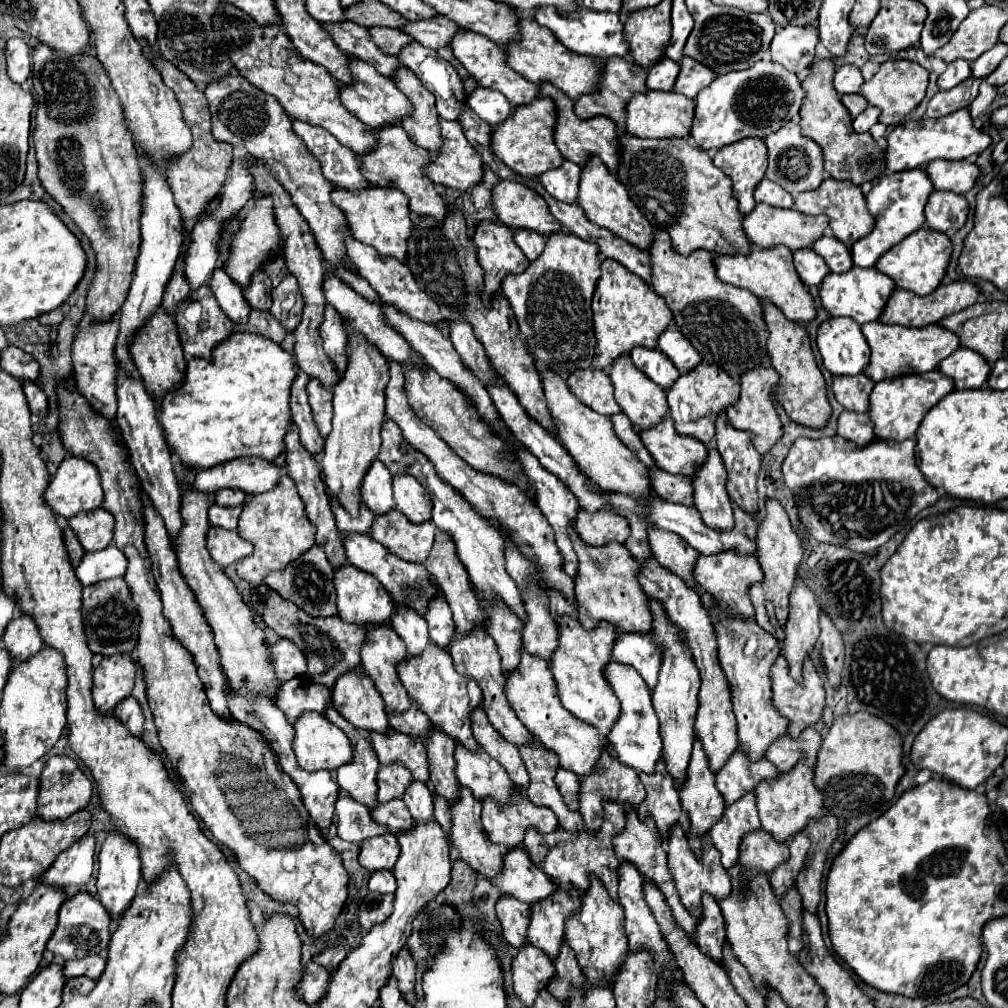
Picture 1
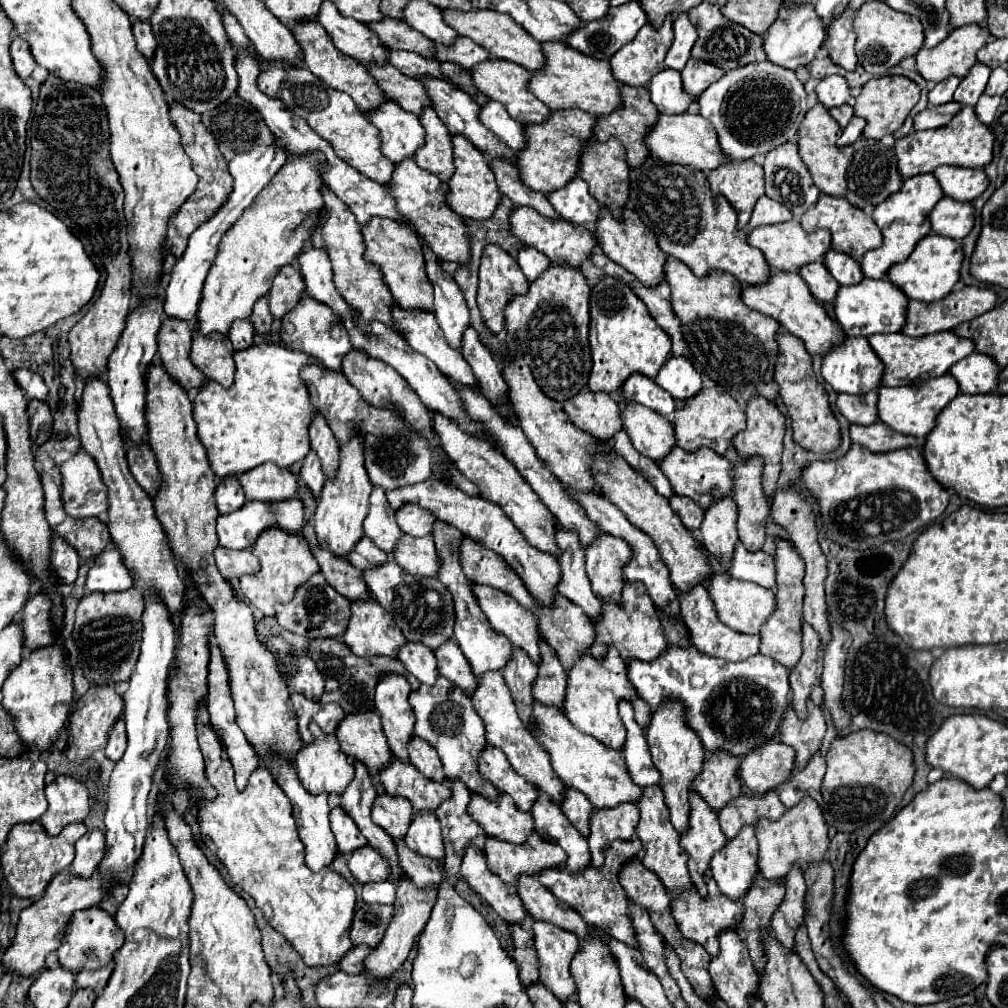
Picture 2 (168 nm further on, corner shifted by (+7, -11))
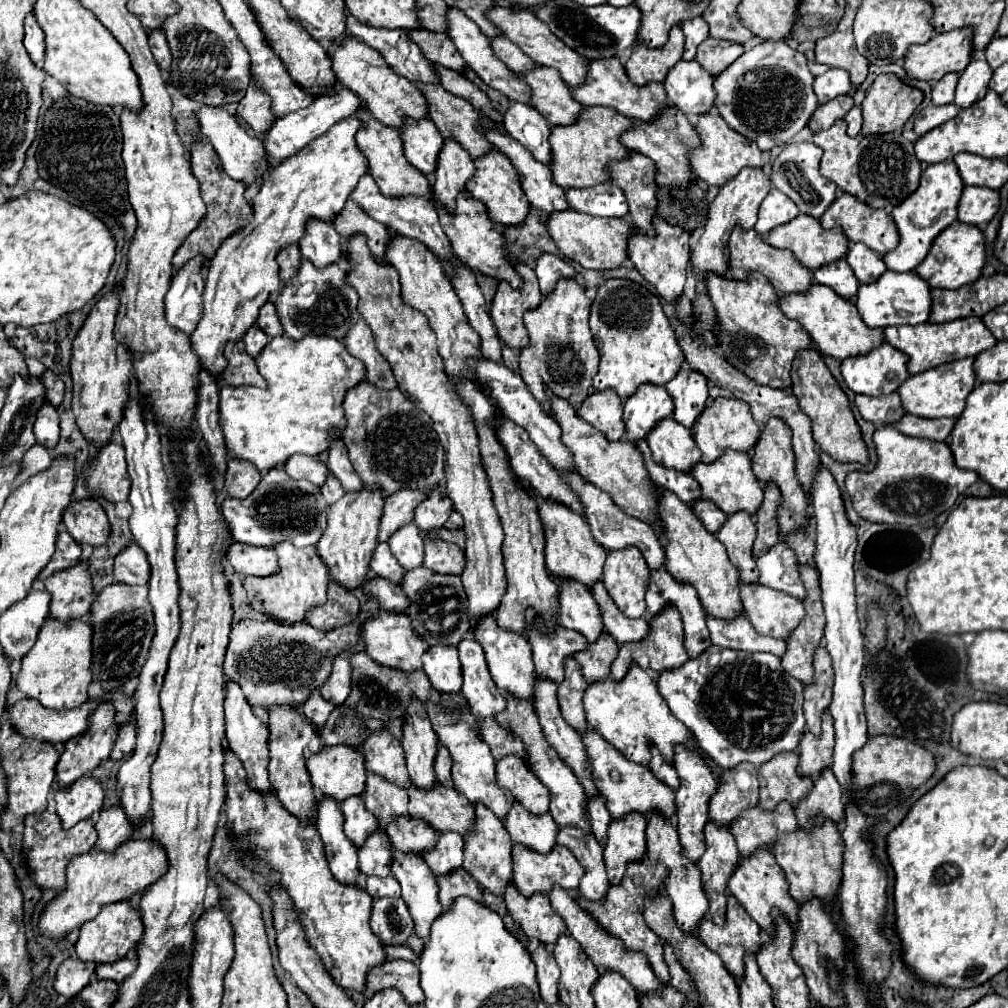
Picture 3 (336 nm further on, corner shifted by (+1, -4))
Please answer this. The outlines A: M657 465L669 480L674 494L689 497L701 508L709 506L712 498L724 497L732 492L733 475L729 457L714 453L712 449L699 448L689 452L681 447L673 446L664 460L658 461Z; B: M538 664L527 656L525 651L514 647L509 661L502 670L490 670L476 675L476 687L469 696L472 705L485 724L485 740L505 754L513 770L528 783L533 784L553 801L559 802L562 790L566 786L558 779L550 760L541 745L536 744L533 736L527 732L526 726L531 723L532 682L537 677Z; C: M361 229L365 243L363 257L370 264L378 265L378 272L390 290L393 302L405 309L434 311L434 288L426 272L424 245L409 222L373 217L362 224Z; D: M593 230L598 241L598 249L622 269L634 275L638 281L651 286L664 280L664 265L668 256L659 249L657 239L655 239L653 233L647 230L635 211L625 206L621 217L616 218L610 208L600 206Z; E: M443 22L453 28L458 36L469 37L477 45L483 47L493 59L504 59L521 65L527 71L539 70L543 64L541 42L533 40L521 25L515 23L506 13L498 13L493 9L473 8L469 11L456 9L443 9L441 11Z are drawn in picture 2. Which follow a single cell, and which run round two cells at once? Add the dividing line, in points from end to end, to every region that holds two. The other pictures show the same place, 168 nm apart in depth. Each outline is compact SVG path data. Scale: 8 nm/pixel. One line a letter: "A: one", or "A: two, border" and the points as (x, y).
A: one
B: two, border (501, 670), (502, 679), (513, 699), (516, 712), (527, 723)
C: one
D: one
E: one

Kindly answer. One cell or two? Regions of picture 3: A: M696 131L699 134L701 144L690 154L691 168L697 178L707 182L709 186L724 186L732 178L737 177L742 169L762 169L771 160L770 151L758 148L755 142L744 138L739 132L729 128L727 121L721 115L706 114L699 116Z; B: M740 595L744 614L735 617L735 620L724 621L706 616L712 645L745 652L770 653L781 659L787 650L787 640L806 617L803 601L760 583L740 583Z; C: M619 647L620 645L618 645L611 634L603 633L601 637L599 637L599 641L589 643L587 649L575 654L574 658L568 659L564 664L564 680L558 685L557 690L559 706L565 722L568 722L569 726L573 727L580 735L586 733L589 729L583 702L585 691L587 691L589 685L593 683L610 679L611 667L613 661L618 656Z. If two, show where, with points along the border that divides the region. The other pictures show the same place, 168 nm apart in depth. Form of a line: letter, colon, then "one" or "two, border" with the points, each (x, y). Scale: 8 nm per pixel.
A: one
B: two, border (745, 614), (748, 621), (759, 633), (786, 641)
C: two, border (574, 658), (581, 667), (580, 671), (589, 684)

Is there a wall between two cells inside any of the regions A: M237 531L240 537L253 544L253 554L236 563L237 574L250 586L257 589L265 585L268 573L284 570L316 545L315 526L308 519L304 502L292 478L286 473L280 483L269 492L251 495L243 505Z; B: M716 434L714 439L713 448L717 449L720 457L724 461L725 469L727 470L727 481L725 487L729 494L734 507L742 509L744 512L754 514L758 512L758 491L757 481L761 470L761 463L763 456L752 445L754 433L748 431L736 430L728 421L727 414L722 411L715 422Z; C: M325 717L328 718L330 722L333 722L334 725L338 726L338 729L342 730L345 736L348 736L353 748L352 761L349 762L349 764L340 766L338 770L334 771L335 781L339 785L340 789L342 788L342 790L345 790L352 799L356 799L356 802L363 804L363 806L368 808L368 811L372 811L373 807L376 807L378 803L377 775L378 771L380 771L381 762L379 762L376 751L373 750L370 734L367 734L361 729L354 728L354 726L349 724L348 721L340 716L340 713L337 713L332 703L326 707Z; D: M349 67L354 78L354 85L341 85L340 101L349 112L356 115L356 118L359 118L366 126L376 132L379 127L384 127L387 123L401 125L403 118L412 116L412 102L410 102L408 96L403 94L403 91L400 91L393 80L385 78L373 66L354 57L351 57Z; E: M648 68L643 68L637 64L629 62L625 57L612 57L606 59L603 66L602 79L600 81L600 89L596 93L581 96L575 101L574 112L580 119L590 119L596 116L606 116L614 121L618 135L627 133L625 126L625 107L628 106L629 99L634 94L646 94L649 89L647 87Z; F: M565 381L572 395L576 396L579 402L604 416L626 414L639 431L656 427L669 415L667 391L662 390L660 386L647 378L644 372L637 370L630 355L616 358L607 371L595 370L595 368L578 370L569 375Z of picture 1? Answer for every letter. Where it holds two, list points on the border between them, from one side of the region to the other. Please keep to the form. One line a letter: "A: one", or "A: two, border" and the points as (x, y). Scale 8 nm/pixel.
A: one
B: one
C: one
D: one
E: one
F: two, border (607, 371), (614, 390), (613, 396), (622, 412)

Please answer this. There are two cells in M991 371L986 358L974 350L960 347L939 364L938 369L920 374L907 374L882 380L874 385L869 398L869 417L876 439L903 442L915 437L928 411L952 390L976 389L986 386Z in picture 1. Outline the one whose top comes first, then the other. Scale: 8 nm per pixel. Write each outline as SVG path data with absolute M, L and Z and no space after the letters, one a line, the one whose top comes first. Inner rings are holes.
M960 347L939 364L939 373L949 376L955 389L976 389L986 386L991 367L986 358L974 350Z
M938 369L920 374L892 377L878 382L874 385L869 398L869 417L873 423L873 433L875 433L876 439L903 442L903 440L915 437L918 427L928 411L954 389L955 383L953 383L952 378L939 373Z

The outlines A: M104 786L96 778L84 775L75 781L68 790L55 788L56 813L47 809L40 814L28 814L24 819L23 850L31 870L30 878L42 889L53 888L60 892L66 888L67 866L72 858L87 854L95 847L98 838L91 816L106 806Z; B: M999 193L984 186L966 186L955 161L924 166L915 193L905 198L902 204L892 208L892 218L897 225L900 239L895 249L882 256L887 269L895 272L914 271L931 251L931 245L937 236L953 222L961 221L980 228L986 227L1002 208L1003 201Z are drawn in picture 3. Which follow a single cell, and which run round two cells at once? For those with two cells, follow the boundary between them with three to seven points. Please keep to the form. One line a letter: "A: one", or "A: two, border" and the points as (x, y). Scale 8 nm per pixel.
A: two, border (56, 812), (64, 828), (70, 827), (82, 819), (89, 819)
B: two, border (965, 185), (956, 208), (958, 220)

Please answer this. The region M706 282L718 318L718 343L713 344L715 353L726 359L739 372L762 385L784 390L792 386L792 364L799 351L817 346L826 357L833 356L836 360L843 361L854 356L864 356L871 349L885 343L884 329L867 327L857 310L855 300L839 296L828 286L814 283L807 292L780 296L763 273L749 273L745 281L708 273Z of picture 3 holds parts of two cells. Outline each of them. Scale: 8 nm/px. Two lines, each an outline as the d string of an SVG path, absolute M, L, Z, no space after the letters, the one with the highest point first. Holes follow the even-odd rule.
M708 273L707 289L713 301L718 318L718 331L716 337L718 343L713 344L714 351L731 366L735 367L748 378L762 385L771 386L775 389L786 389L792 386L792 364L799 351L810 350L814 347L810 334L802 328L796 320L787 318L780 308L780 295L775 291L773 284L767 280L763 273L749 273L745 281L732 280L724 276Z
M812 284L807 292L782 295L779 305L785 316L796 320L810 334L811 341L821 352L836 360L864 356L885 343L883 328L869 328L857 310L855 300L843 298L828 286Z

